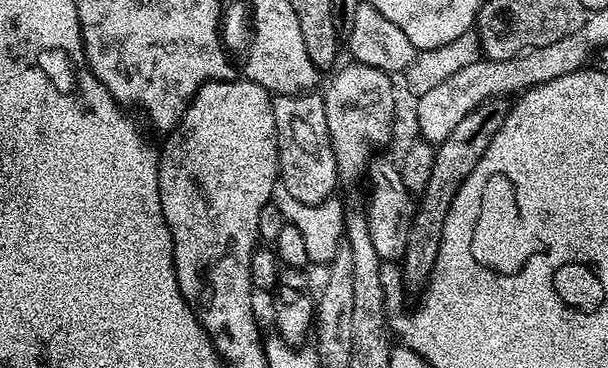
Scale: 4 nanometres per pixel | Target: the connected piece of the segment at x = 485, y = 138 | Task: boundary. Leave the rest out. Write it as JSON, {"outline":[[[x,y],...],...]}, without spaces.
{"outline":[[[506,98],[489,99],[463,117],[463,120],[455,125],[448,137],[438,144],[428,185],[418,198],[412,214],[406,251],[401,260],[401,267],[403,267],[401,279],[407,290],[422,292],[429,282],[429,276],[433,272],[438,251],[441,248],[443,225],[454,197],[461,188],[462,182],[474,171],[483,153],[490,147],[495,133],[499,131],[503,121],[509,115],[510,106]]]}

